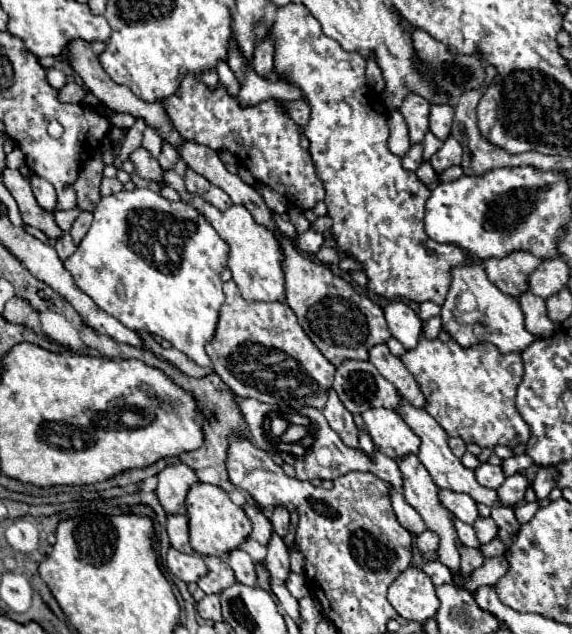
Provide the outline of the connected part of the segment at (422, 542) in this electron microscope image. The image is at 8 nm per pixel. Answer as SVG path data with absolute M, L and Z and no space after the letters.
M425 531L423 535L417 537L417 547L425 555L427 561L437 561L437 543L439 543L439 539L435 539L435 535L431 535L431 531Z

